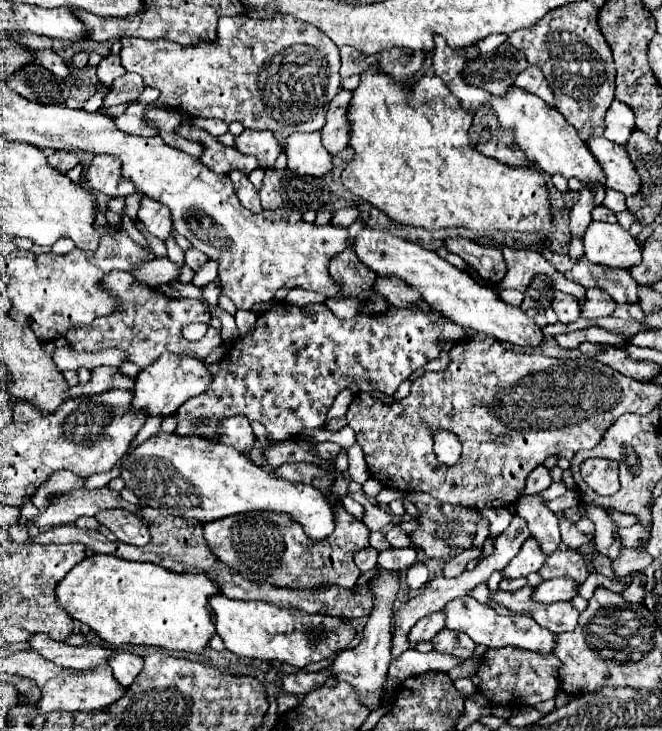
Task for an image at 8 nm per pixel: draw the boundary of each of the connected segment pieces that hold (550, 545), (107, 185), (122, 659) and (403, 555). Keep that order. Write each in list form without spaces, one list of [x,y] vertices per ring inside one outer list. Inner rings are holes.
[[[524,494],[516,512],[528,522],[530,536],[540,542],[540,548],[546,554],[552,554],[560,544],[558,516],[548,508],[546,500],[540,494]]]
[[[110,154],[94,156],[88,166],[86,180],[90,188],[108,196],[128,196],[134,192],[134,184],[120,172],[120,160]]]
[[[120,652],[118,656],[114,656],[110,660],[110,666],[114,670],[114,678],[122,684],[122,686],[130,686],[132,680],[138,676],[138,672],[142,670],[144,660],[136,654],[130,652]]]
[[[386,548],[378,556],[378,566],[388,570],[404,570],[416,562],[414,548]]]

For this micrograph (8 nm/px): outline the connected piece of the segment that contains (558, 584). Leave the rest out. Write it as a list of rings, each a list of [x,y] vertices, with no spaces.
[[[568,578],[544,580],[540,586],[534,588],[532,600],[544,602],[544,604],[552,604],[558,600],[572,600],[576,596],[576,586],[578,584],[572,584],[572,580]]]

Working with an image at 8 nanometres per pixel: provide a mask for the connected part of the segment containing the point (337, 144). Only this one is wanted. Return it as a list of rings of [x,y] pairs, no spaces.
[[[340,90],[334,96],[326,114],[326,124],[320,130],[322,144],[332,156],[336,156],[348,146],[348,120],[344,120],[344,112],[346,112],[346,106],[350,104],[350,98],[352,98],[352,92],[346,92],[346,90]]]

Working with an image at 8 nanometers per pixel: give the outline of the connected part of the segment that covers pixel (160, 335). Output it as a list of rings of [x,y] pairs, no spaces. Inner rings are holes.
[[[112,272],[104,278],[104,286],[124,304],[120,312],[114,312],[110,316],[96,318],[90,326],[80,326],[72,332],[68,332],[66,340],[76,348],[76,350],[86,350],[86,352],[98,352],[102,348],[122,348],[128,354],[128,360],[138,364],[140,368],[146,368],[152,364],[162,352],[194,352],[198,358],[206,358],[216,346],[222,344],[220,332],[216,328],[208,328],[206,336],[198,342],[190,342],[182,336],[182,328],[190,322],[204,322],[208,324],[210,320],[210,308],[202,304],[202,300],[194,298],[182,298],[174,300],[164,294],[160,294],[154,288],[142,286],[130,272]],[[204,312],[204,320],[202,320]],[[168,316],[168,318],[166,318]]]

